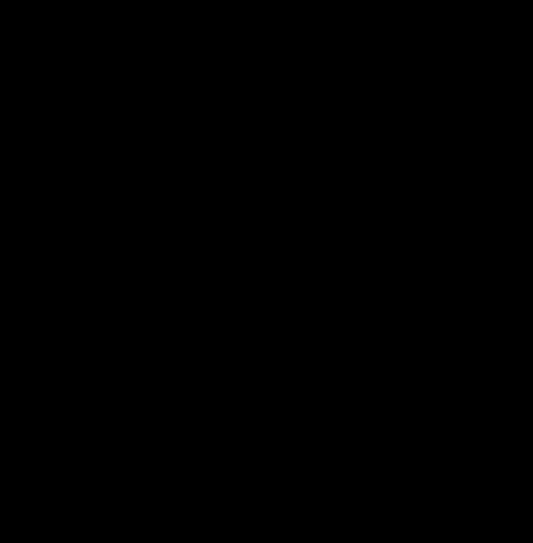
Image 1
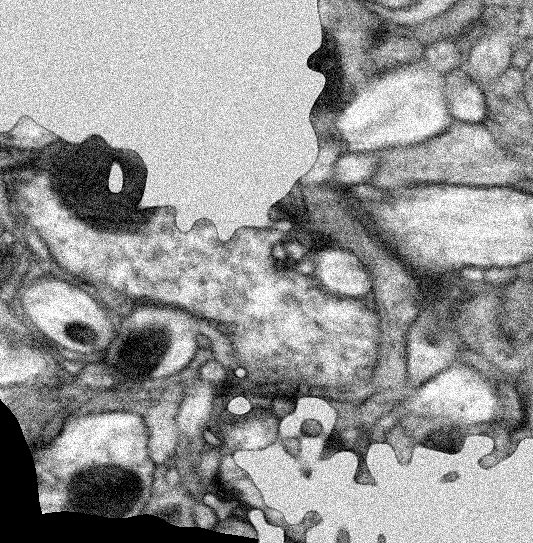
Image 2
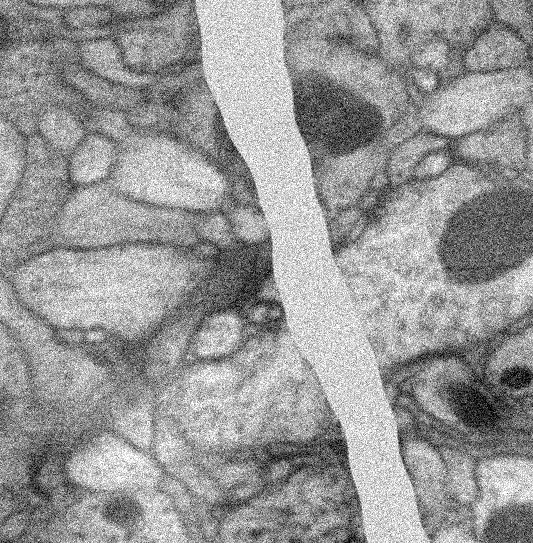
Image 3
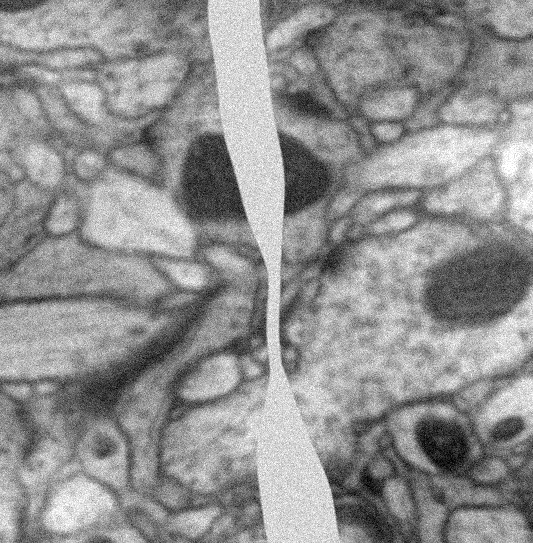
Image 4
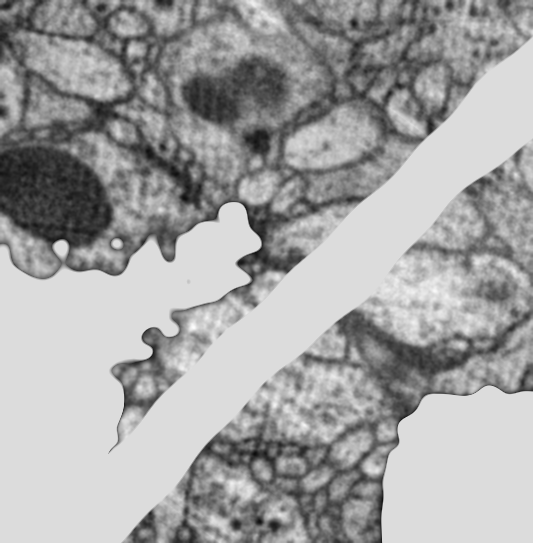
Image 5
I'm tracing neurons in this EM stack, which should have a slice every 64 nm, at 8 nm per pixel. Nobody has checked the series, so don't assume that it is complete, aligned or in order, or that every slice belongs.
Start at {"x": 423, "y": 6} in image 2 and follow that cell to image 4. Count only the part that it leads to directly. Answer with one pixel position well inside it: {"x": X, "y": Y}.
{"x": 85, "y": 98}

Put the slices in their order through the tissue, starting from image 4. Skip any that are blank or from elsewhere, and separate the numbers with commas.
4, 2, 3, 5

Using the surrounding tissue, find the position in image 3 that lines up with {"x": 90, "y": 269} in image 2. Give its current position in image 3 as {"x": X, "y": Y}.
{"x": 500, "y": 316}

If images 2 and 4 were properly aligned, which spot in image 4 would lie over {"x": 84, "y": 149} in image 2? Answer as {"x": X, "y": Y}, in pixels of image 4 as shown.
{"x": 501, "y": 243}

